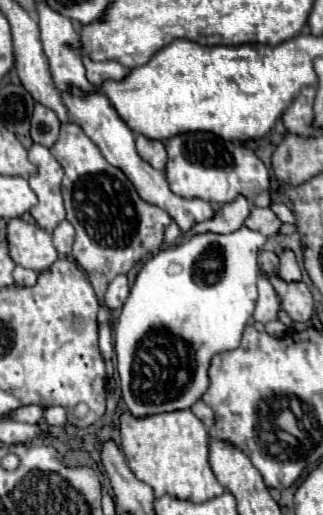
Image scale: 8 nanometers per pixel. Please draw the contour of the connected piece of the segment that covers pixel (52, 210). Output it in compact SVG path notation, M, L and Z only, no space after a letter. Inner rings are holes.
M37 143L29 149L29 159L37 167L37 175L29 177L29 185L35 191L39 203L31 209L31 215L45 231L53 231L59 221L65 219L65 207L61 197L61 179L63 167L49 153L47 147L39 147Z

